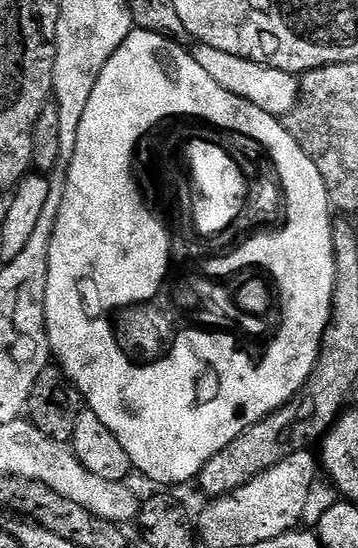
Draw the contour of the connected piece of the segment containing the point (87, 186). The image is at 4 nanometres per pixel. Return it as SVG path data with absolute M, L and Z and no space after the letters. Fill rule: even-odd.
M132 30L129 38L117 46L113 58L105 62L105 70L101 70L97 86L93 86L89 106L85 106L81 130L77 130L77 146L73 150L71 163L67 165L67 193L61 202L57 226L49 242L49 278L45 286L45 322L51 351L58 367L77 386L86 407L97 414L97 418L101 418L101 422L105 422L113 434L117 434L121 446L125 446L125 454L129 454L132 469L148 476L155 484L194 481L209 458L213 458L213 454L225 450L233 438L237 438L259 420L264 420L271 412L276 412L299 393L319 360L323 335L331 321L335 285L335 255L331 233L333 209L317 166L313 166L309 154L297 146L293 134L289 134L286 123L280 117L270 116L265 110L253 106L253 102L237 98L237 94L229 94L229 90L217 86L217 82L209 78L208 72L197 66L194 55L188 49L186 52L183 47L182 43L169 40L161 34ZM193 144L209 144L221 150L239 168L277 166L277 172L283 172L283 180L287 180L287 196L291 196L291 224L287 224L287 232L279 232L277 194L275 200L271 200L271 214L269 204L267 214L263 214L259 208L255 208L257 196L247 187L243 194L241 216L233 216L217 232L201 230L197 222L197 200L201 198L197 180L185 176L185 164L191 162L189 148ZM167 292L175 295L175 312L155 312L158 300L163 304L170 302L171 296Z

